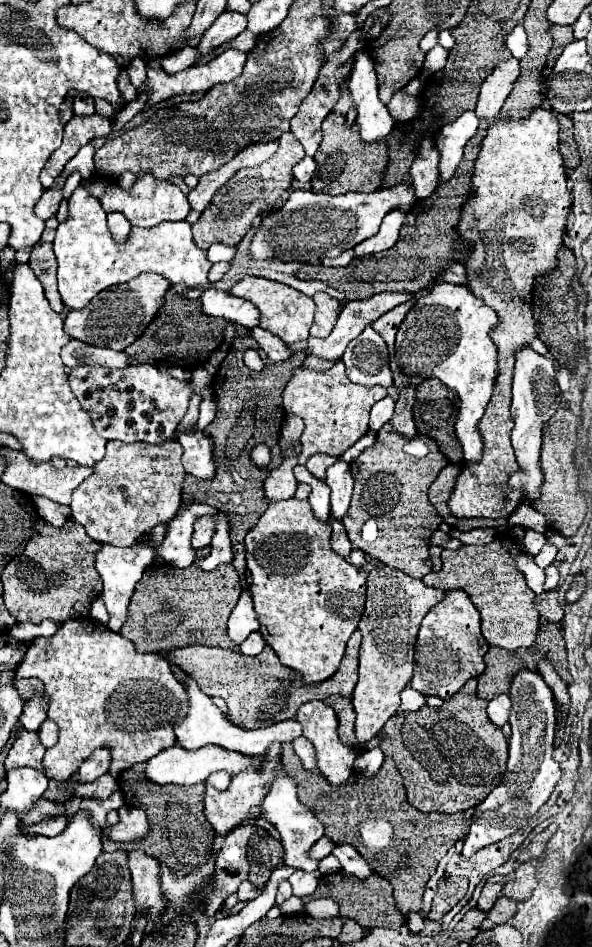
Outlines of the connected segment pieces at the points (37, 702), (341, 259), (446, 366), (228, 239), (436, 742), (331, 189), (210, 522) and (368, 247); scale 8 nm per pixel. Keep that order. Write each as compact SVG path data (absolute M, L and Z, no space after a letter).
M36 692L36 696L28 698L28 702L24 704L24 712L20 716L20 724L26 730L38 730L44 716L44 704L48 704L48 696L44 696L44 692Z
M348 250L348 252L342 252L342 254L336 256L336 258L324 256L320 262L322 262L324 266L348 266L348 264L352 262L352 258L354 258L354 254L352 254L352 250Z
M448 282L434 284L434 288L426 296L422 296L420 304L424 304L424 308L436 308L436 312L440 312L444 320L448 320L448 332L452 332L452 352L448 352L448 356L444 356L444 360L440 360L436 368L432 368L432 376L440 378L448 388L458 392L462 406L454 426L456 436L464 452L464 462L478 462L482 456L482 436L478 422L480 416L484 416L498 376L498 348L492 342L490 332L500 324L500 318L466 286Z
M288 132L288 134L280 136L280 148L272 158L268 158L264 164L260 164L256 168L238 170L228 180L228 184L224 184L224 188L220 188L220 192L216 192L214 202L208 204L208 208L202 212L200 220L196 224L192 224L192 234L194 234L196 246L202 250L208 250L210 244L214 244L214 242L236 246L244 238L244 234L254 226L254 220L272 212L276 208L276 202L282 198L282 194L286 190L290 190L290 186L294 182L292 168L304 156L306 154L304 154L302 144L292 136L292 132Z
M476 678L440 708L420 708L418 712L400 712L384 724L384 740L372 738L364 750L380 746L392 756L398 774L404 780L408 802L420 812L454 814L478 806L506 772L508 742L502 730L486 714L488 700L476 696Z
M330 112L322 124L324 140L314 156L316 174L312 178L312 192L316 194L346 194L346 192L372 192L378 190L384 178L384 168L388 166L388 140L364 142L356 124L348 126L346 116Z
M200 516L194 524L194 534L192 534L192 548L204 548L210 546L212 532L216 530L216 518L214 516Z
M390 212L386 216L386 220L382 222L380 226L380 232L374 236L374 238L368 238L360 244L356 244L354 248L354 254L356 256L366 256L366 254L374 254L374 252L382 252L382 250L388 250L396 244L398 240L398 232L400 232L400 226L404 222L404 212Z

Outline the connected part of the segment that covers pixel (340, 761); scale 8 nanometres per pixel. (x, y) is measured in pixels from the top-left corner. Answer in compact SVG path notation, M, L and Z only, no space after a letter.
M306 702L300 706L298 714L296 714L296 720L302 724L304 728L304 736L314 744L314 750L316 750L316 766L318 770L328 778L330 784L338 786L342 782L348 780L348 774L352 772L352 764L354 764L354 758L356 758L356 752L354 748L346 746L340 742L338 738L338 718L336 718L336 712L324 704L324 702Z

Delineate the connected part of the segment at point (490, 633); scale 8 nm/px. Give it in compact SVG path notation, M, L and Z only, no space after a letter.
M500 534L494 542L484 546L464 546L460 550L442 550L442 570L430 572L422 578L424 584L444 592L456 588L464 590L482 616L482 636L490 646L504 650L528 648L536 640L540 628L540 614L534 608L534 592L526 586L524 576L516 570L510 546L518 544L510 534Z

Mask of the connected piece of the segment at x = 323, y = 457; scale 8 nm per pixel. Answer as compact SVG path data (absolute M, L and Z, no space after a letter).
M314 454L308 462L306 462L306 468L320 480L326 478L326 468L332 466L336 462L334 456L328 456L328 454Z

